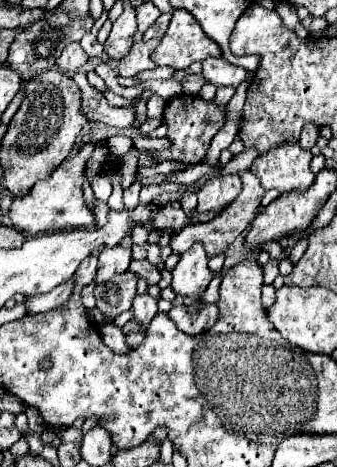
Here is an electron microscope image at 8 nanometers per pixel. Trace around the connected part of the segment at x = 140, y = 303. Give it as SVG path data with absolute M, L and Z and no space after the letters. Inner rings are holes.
M149 294L137 296L133 302L133 312L135 312L135 320L139 320L139 324L141 324L141 330L145 330L149 326L151 318L157 314L157 298L153 298Z

